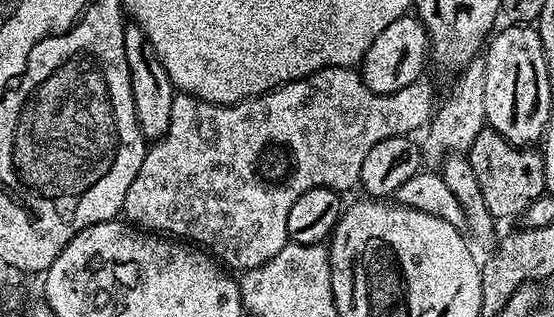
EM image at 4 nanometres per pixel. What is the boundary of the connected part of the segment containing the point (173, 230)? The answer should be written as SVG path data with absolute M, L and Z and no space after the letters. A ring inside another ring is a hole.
M341 67L319 69L317 73L311 73L308 77L287 81L285 85L280 85L269 93L251 97L236 105L215 105L191 97L189 93L180 93L174 99L174 107L170 107L170 125L166 127L162 137L147 146L142 167L138 167L138 175L134 175L134 183L130 183L130 191L126 191L123 216L131 224L145 231L155 231L157 234L167 235L173 239L183 239L207 251L229 270L247 271L258 267L274 259L274 255L278 255L278 251L282 251L282 247L289 244L286 219L290 215L290 207L294 207L294 203L298 203L298 199L306 195L306 191L311 189L345 191L344 189L352 188L355 190L360 183L362 162L366 160L366 155L370 155L370 147L374 147L374 143L382 143L382 139L387 137L406 137L415 134L415 129L423 130L431 122L438 105L438 97L432 94L432 89L426 82L427 80L421 79L415 81L410 87L402 87L402 91L375 93L370 91L370 87L364 85L364 78L355 68Z

